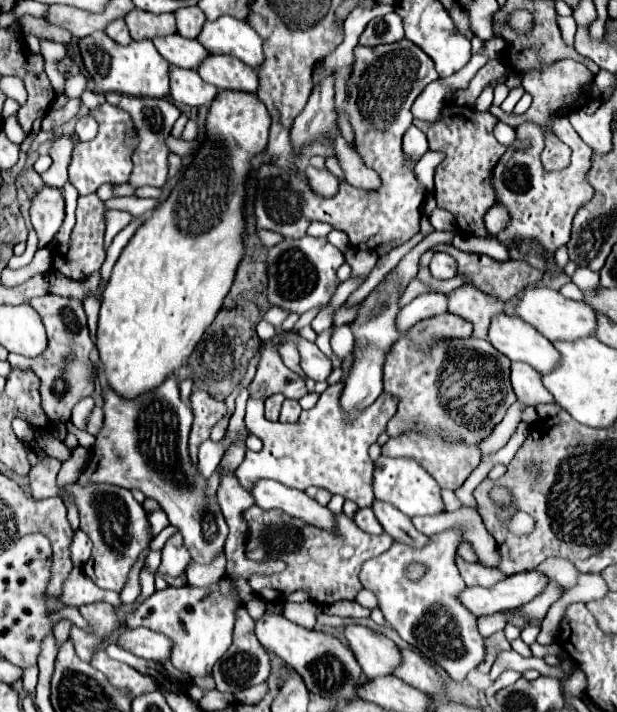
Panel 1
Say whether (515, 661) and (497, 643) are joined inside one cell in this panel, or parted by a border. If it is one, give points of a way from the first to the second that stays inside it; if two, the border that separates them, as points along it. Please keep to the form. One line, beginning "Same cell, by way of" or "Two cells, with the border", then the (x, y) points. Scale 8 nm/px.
Two cells, with the border (490, 672), (492, 666), (494, 665), (494, 662), (496, 661), (496, 658), (502, 652), (511, 649)

